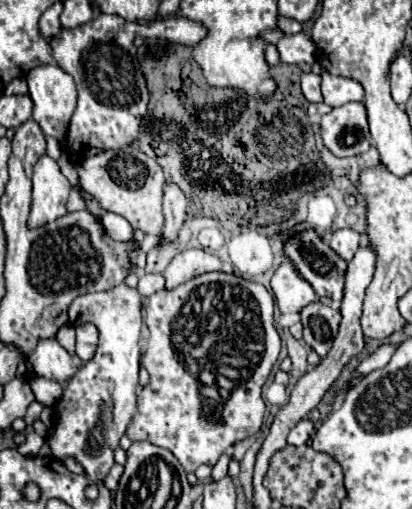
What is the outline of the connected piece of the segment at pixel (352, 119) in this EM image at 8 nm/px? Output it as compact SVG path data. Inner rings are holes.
M362 103L334 107L322 117L320 129L326 149L334 157L356 157L370 149L370 131Z

